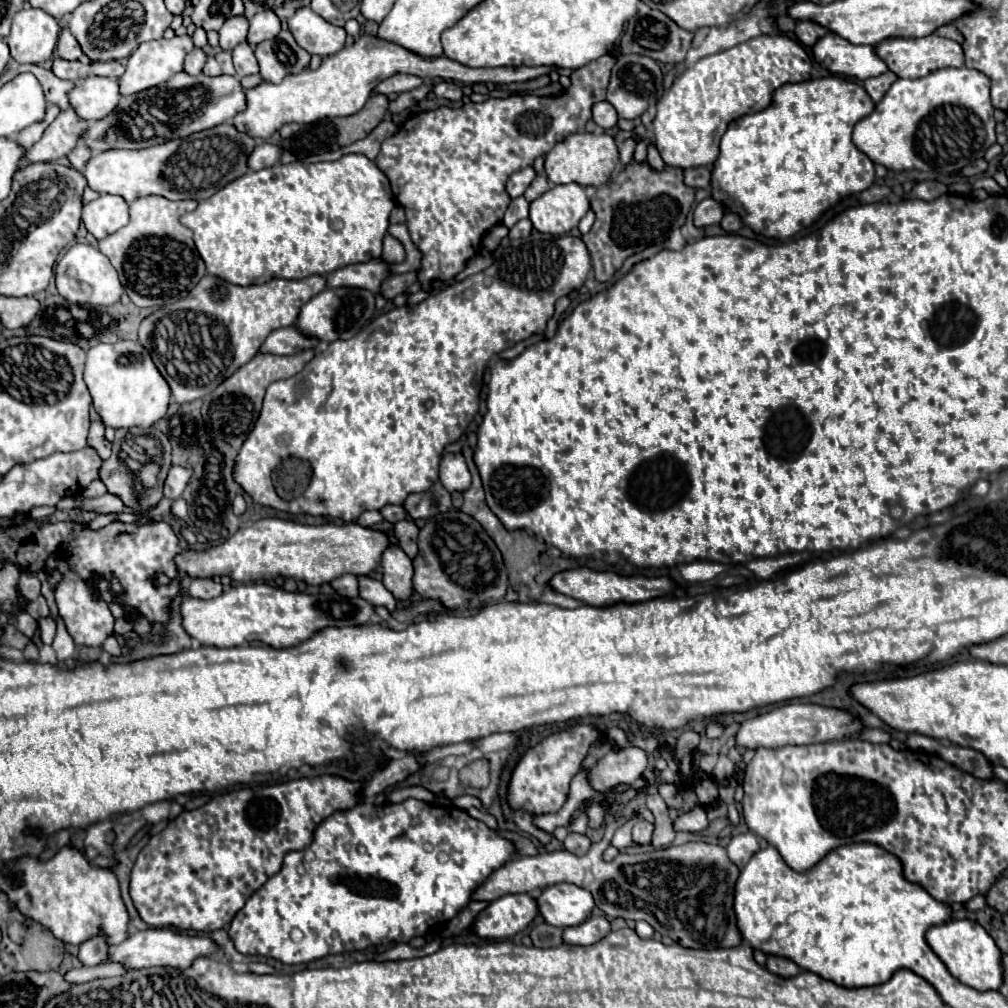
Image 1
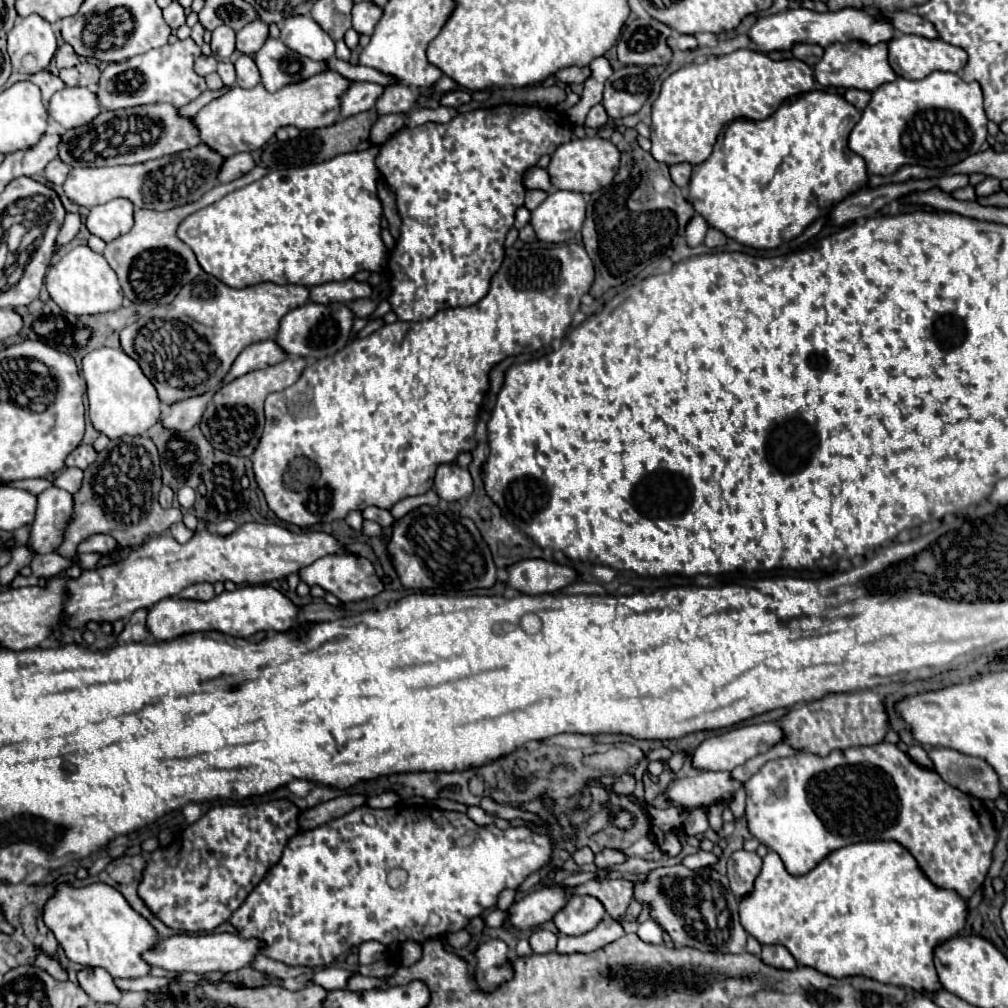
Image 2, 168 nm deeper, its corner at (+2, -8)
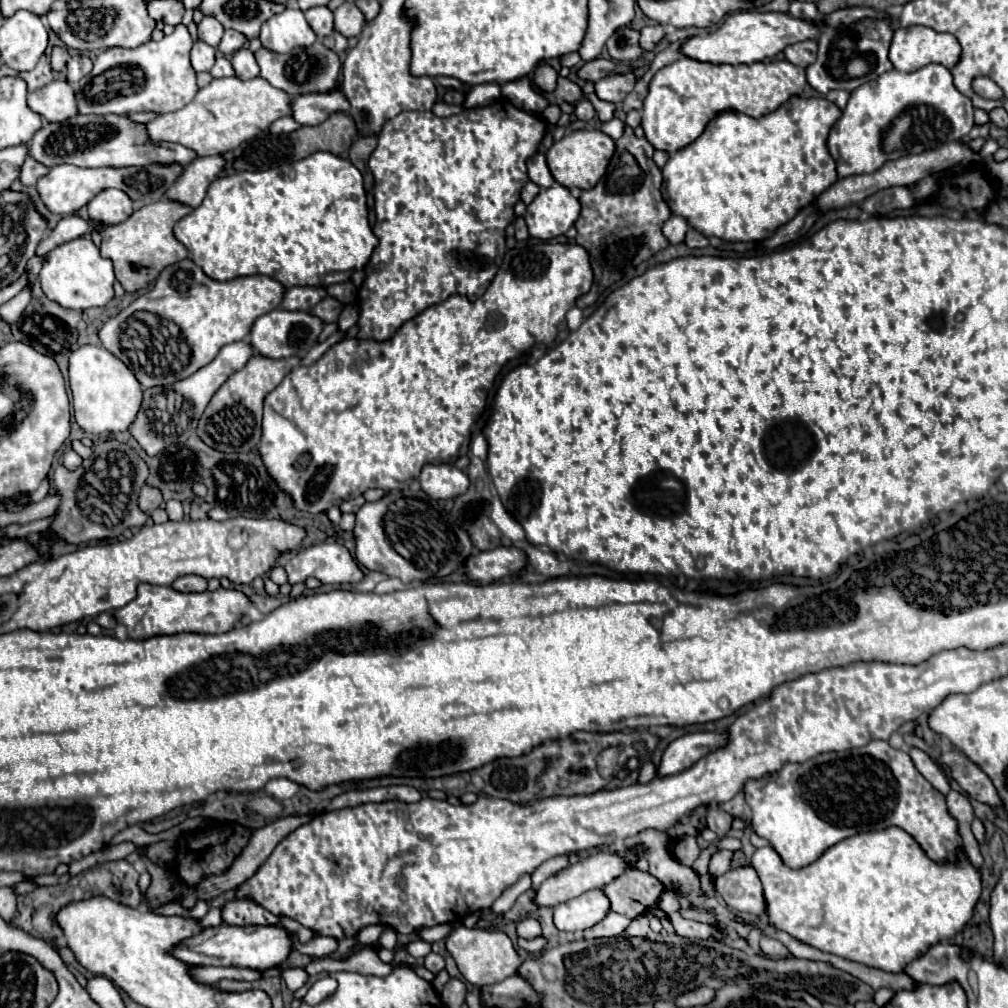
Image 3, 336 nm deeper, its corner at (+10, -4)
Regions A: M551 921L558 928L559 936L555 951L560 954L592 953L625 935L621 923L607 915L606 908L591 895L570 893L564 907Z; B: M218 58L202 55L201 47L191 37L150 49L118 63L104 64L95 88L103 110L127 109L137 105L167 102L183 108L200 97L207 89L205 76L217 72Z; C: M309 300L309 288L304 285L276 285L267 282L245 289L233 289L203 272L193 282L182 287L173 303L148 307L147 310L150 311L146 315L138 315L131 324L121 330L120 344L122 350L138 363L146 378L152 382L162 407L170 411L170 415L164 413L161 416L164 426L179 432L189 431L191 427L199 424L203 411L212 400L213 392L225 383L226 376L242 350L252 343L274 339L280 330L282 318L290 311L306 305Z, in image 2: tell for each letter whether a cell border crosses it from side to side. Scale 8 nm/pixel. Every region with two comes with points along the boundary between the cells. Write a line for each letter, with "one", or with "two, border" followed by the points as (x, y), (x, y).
A: two, border (606, 916), (590, 930), (581, 934), (570, 935), (563, 932), (559, 934)
B: two, border (201, 54), (193, 61), (192, 68), (204, 77)
C: two, border (212, 392), (209, 391), (198, 396), (184, 398), (167, 408)

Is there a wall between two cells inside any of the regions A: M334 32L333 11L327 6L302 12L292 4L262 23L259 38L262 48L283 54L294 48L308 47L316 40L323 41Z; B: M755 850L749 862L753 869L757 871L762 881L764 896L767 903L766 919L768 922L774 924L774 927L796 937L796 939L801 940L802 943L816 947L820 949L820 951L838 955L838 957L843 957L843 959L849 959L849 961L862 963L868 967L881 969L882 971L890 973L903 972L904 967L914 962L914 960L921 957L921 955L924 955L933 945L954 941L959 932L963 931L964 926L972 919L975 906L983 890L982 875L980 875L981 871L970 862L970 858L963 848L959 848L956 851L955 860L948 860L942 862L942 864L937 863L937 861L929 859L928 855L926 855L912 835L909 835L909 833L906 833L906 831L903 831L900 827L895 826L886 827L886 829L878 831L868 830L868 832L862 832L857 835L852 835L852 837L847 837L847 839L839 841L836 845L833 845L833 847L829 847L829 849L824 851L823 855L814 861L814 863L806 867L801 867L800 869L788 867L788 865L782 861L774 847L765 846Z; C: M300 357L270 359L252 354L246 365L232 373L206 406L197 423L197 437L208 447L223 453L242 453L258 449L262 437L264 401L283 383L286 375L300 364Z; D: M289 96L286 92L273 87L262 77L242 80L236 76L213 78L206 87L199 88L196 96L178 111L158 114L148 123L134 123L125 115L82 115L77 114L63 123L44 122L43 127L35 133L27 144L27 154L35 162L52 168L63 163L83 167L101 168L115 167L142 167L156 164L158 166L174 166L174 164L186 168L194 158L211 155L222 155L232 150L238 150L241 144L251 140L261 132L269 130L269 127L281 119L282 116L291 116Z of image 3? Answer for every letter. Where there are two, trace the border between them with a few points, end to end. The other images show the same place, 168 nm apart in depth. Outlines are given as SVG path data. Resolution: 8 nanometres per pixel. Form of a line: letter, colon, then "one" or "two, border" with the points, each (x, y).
A: two, border (303, 12), (307, 24), (317, 39)
B: one
C: one
D: two, border (145, 124), (146, 136), (152, 142), (178, 142), (191, 148), (198, 155)

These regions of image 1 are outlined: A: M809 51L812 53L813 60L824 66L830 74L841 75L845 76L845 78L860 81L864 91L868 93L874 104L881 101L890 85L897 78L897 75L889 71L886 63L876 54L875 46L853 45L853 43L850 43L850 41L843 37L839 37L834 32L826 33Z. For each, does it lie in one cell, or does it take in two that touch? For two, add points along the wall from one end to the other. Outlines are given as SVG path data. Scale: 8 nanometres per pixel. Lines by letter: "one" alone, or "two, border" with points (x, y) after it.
A: two, border (888, 71), (886, 70), (882, 74), (865, 78), (860, 82)

